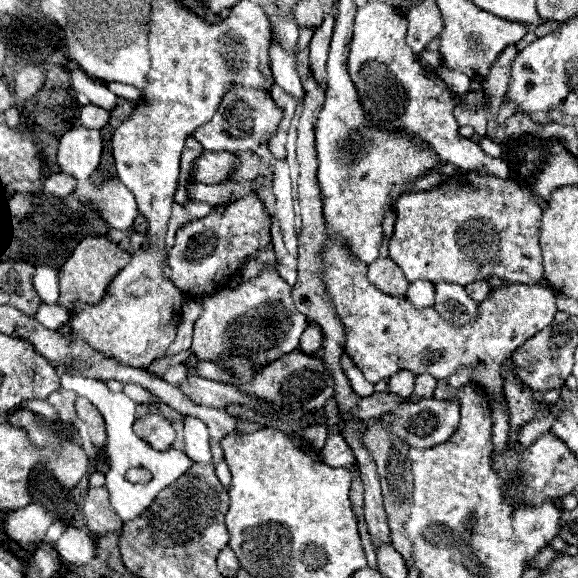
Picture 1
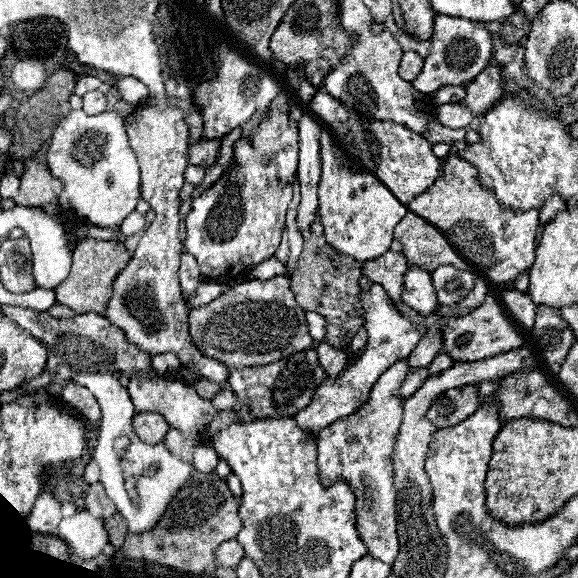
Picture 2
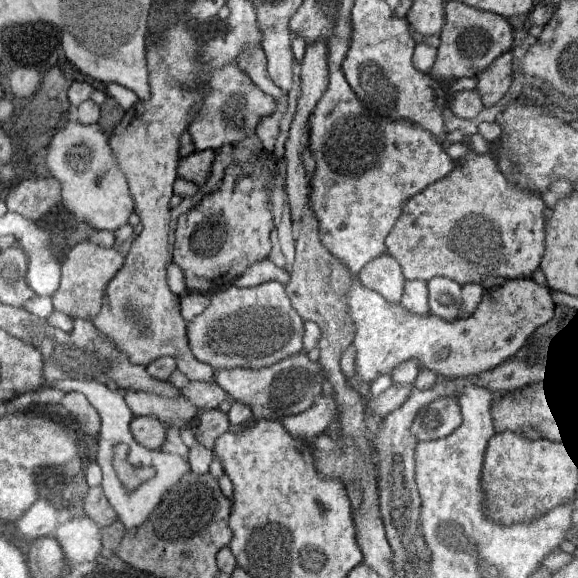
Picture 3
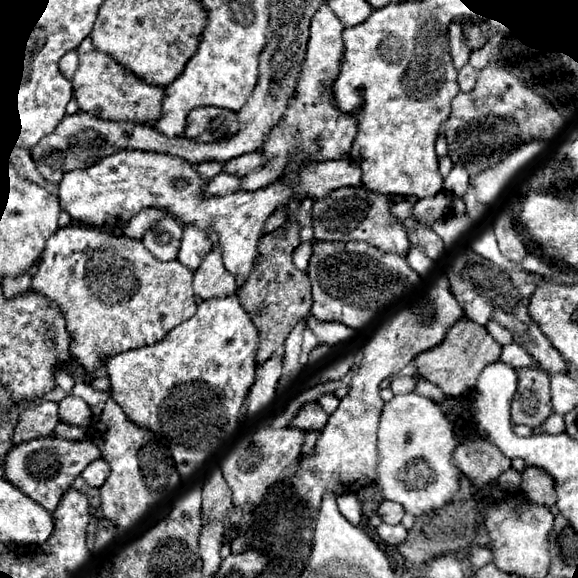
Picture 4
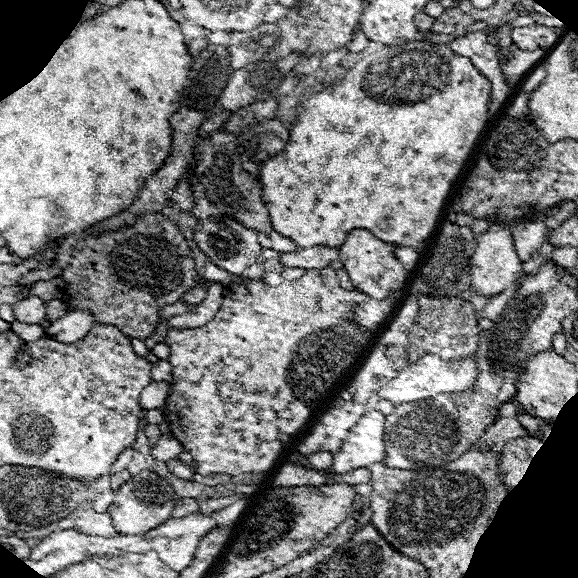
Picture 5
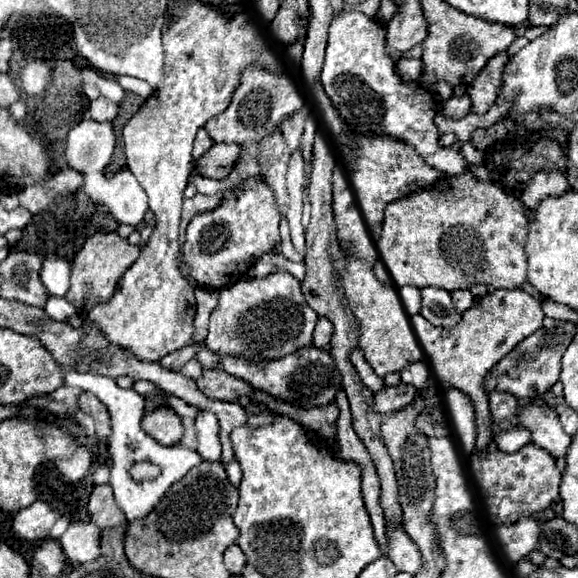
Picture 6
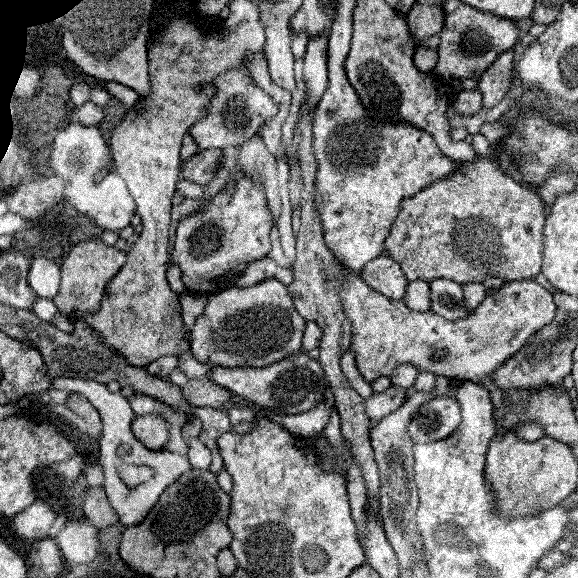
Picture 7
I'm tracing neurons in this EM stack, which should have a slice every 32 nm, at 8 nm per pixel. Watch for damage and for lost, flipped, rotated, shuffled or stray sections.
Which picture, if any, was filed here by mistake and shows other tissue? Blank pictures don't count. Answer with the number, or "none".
5

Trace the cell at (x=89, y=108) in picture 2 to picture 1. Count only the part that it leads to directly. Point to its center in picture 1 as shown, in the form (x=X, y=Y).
(x=92, y=117)

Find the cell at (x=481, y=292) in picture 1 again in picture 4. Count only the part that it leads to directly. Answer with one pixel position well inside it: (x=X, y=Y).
(x=134, y=229)

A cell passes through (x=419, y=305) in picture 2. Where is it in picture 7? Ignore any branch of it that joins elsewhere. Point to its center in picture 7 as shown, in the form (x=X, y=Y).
(x=419, y=295)

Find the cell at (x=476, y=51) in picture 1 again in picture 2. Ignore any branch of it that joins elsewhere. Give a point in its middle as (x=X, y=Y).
(x=460, y=50)

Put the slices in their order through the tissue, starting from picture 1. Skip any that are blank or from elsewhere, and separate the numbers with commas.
1, 6, 7, 3, 4, 2

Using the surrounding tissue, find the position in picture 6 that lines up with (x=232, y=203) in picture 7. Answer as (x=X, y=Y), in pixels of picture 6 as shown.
(x=242, y=198)

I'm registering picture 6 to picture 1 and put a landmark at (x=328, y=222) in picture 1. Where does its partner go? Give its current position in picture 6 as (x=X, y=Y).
(x=338, y=217)

